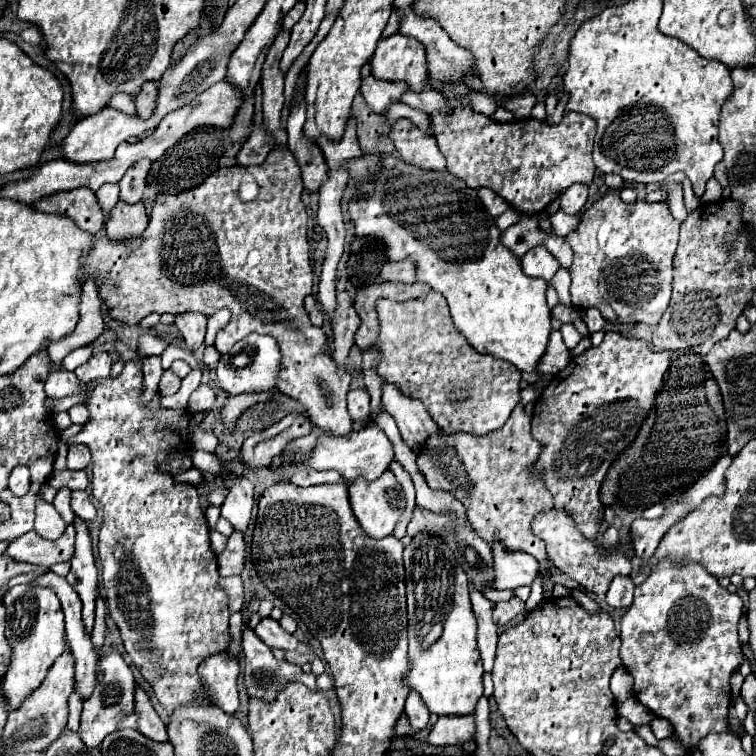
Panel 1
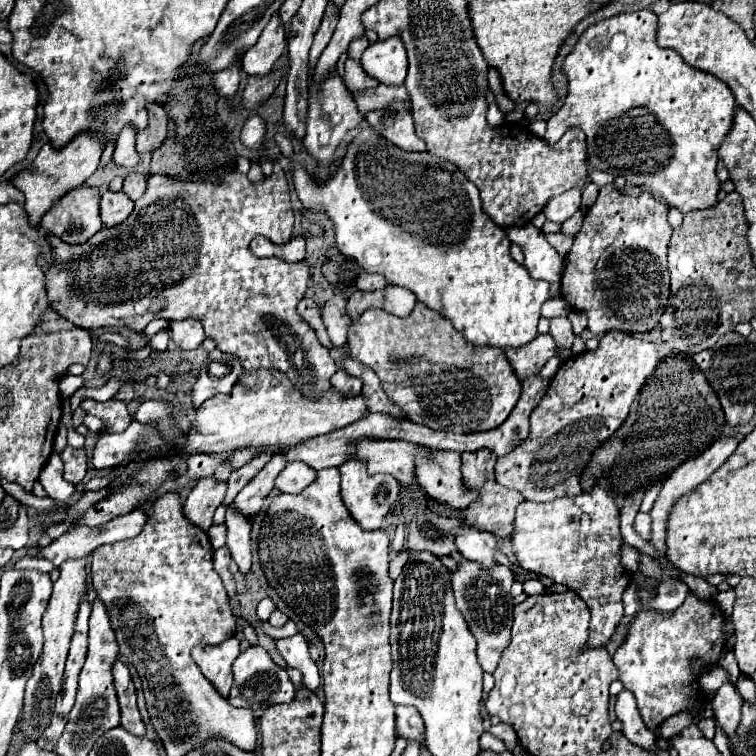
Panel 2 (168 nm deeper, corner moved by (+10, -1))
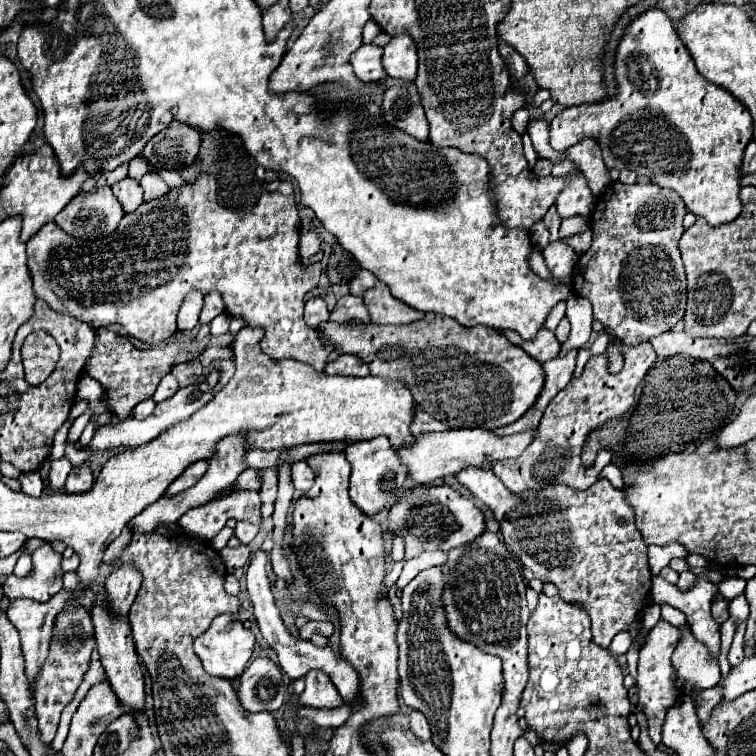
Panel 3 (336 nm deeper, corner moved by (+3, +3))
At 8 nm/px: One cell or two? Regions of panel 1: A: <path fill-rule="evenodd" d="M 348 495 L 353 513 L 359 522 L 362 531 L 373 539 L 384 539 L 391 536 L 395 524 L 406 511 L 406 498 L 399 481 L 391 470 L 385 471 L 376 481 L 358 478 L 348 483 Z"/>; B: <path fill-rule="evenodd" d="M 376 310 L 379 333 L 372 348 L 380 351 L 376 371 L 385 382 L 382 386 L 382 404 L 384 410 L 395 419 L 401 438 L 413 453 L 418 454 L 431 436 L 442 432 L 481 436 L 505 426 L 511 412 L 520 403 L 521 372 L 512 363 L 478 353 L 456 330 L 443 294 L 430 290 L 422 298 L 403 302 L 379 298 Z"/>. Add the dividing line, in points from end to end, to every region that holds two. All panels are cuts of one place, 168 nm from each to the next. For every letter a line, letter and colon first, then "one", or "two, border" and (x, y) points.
A: one
B: two, border (385, 382), (393, 383), (405, 395), (416, 398), (442, 431)

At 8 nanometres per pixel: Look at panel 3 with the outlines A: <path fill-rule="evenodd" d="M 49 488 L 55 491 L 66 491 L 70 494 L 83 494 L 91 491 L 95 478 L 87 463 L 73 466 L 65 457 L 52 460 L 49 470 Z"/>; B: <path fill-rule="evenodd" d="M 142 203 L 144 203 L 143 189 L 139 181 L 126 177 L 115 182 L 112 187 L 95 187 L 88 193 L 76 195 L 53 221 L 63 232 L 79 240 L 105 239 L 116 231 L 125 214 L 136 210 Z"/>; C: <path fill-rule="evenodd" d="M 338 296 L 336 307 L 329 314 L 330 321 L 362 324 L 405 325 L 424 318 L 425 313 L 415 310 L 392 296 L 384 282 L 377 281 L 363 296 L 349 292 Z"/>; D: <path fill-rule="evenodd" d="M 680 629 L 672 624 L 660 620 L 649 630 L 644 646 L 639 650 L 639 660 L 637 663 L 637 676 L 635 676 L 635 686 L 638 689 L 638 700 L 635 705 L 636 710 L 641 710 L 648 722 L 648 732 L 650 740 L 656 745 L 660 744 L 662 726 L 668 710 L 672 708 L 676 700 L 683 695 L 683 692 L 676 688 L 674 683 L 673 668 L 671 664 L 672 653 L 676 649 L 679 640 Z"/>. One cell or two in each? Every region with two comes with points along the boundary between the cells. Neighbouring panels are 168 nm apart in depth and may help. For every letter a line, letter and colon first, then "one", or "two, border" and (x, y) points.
A: two, border (74, 466), (67, 475), (62, 487), (63, 490)
B: two, border (111, 187), (111, 192), (119, 201), (121, 207), (127, 212)
C: two, border (363, 296), (362, 299), (366, 304), (371, 322)
D: one

